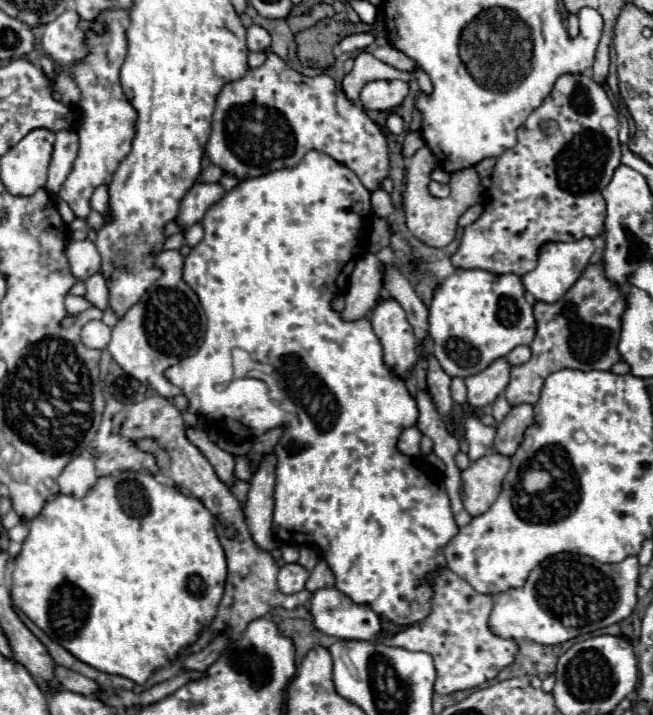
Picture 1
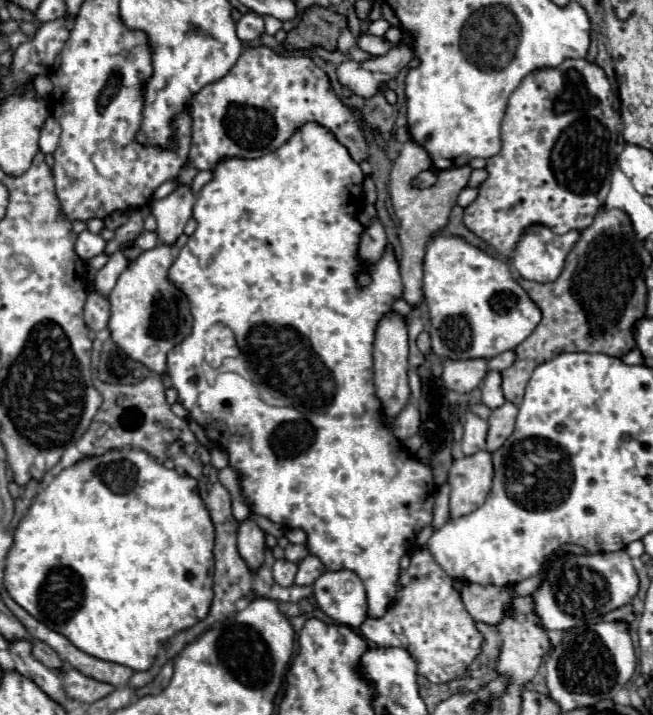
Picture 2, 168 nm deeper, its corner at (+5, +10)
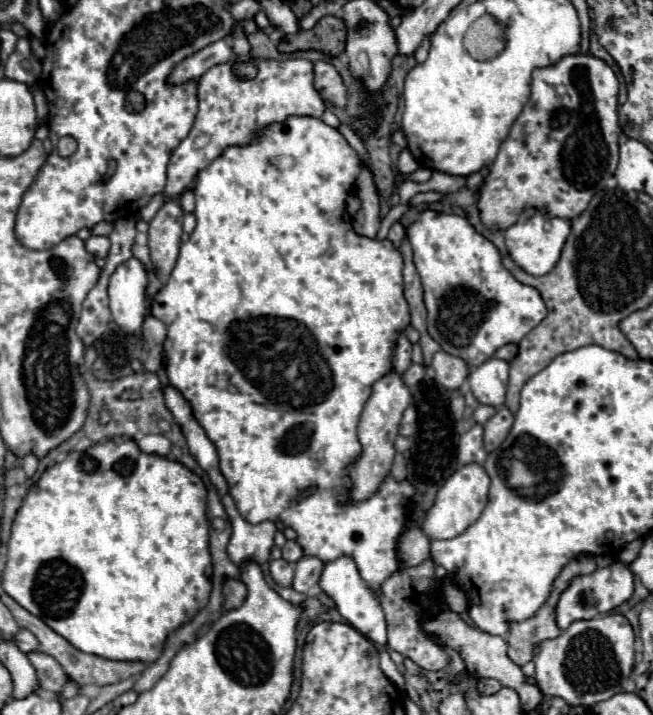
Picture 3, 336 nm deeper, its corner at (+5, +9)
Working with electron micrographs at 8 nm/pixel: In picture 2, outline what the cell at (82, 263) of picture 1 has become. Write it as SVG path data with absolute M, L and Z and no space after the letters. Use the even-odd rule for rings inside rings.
M84 231L78 235L76 239L76 253L80 259L88 261L100 253L104 253L104 247L106 247L106 241L100 237L100 235L94 235L90 231Z

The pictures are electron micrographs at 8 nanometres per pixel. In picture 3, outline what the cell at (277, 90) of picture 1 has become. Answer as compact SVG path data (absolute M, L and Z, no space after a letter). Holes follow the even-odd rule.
M302 58L290 60L252 60L256 76L242 80L232 72L234 62L210 68L198 80L198 114L190 134L172 152L168 164L168 182L164 196L174 198L192 186L196 174L206 168L228 146L248 146L258 140L258 134L276 122L290 116L314 116L324 112L324 100L314 88L314 64Z

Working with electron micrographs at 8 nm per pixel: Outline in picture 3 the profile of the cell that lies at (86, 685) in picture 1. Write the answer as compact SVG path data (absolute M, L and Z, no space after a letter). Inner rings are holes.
M20 630L18 636L14 638L14 644L16 644L24 654L30 654L30 652L36 652L36 650L38 650L38 638L34 638L34 634L30 634L28 630Z

